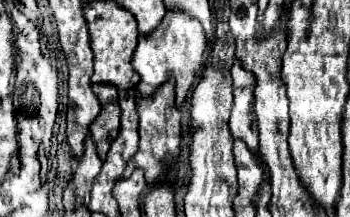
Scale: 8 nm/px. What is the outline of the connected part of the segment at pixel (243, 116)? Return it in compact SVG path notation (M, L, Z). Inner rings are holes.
M238 60L232 66L234 80L234 106L230 116L230 132L234 138L240 138L248 148L258 150L258 122L254 116L254 86L256 78L252 72L246 72Z

